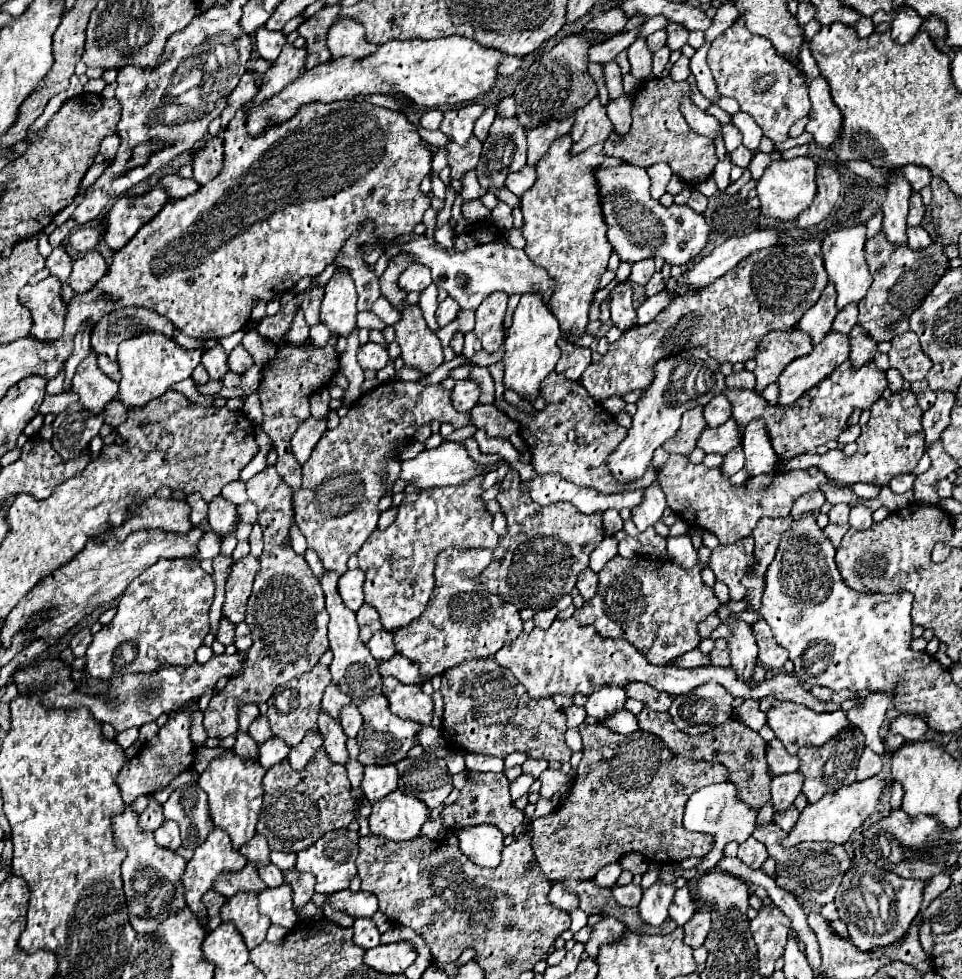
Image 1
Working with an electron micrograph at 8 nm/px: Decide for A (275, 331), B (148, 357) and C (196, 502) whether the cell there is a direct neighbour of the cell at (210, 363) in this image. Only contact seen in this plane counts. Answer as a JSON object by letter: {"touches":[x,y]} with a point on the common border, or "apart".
{"A":"apart","B":{"touches":[213,347]},"C":"apart"}

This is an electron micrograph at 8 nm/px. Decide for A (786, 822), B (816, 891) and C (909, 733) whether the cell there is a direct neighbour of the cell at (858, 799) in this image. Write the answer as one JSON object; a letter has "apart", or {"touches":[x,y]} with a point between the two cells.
{"A":{"touches":[794,824]},"B":{"touches":[807,841]},"C":"apart"}

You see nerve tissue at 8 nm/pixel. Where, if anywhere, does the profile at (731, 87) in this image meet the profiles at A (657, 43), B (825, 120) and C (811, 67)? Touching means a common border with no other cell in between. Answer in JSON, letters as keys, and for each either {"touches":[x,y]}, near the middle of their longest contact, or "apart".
{"A":"apart","B":{"touches":[808,95]},"C":{"touches":[802,71]}}

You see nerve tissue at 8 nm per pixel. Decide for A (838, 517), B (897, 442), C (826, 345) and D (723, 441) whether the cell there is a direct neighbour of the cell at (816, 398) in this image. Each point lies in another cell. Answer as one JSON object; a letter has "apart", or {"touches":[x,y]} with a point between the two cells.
{"A":"apart","B":{"touches":[798,455]},"C":{"touches":[813,385]},"D":{"touches":[737,423]}}

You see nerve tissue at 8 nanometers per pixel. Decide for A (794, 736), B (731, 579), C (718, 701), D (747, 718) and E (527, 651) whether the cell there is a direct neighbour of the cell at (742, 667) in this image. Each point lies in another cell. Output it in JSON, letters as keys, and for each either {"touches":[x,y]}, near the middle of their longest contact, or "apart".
{"A":"apart","B":"apart","C":"apart","D":"apart","E":{"touches":[737,677]}}

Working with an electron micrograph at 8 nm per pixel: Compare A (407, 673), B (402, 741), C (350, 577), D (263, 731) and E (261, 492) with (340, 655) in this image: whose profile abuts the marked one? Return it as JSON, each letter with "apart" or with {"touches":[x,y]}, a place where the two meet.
{"A":{"touches":[378,670]},"B":{"touches":[365,697]},"C":{"touches":[341,597]},"D":"apart","E":{"touches":[326,611]}}

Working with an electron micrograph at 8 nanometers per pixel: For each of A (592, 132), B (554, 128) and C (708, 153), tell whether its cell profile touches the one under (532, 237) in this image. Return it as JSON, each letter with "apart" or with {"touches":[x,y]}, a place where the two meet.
{"A":{"touches":[580,152]},"B":{"touches":[549,147]},"C":{"touches":[611,155]}}

